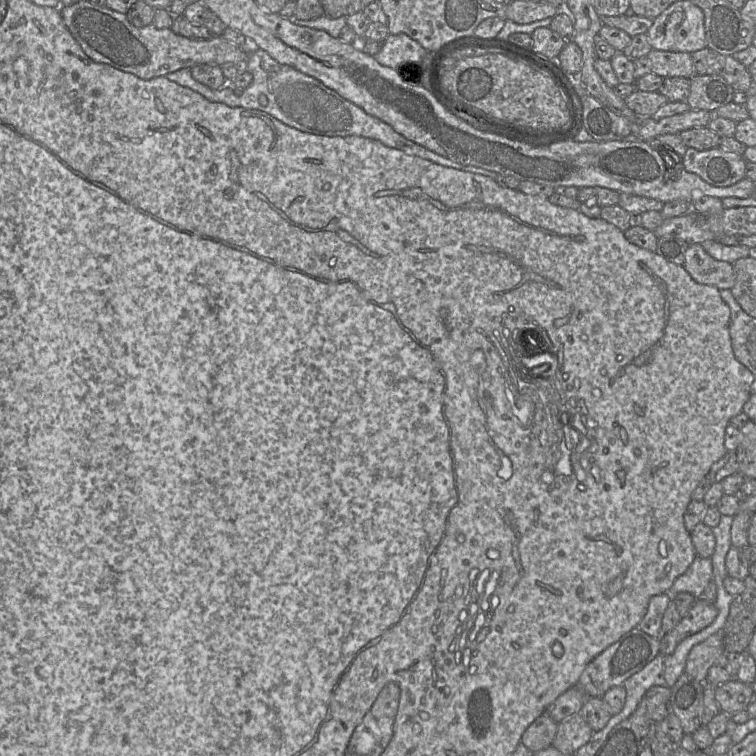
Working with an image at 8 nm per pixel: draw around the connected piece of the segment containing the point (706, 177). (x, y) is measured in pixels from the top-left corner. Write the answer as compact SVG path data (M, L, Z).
M716 147L705 151L688 148L682 164L711 186L728 187L746 177L746 161L734 152Z

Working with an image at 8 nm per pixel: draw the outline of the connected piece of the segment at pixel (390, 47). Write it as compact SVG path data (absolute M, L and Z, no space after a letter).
M400 33L388 35L381 50L373 57L383 66L397 71L405 71L403 74L416 76L421 70L419 64L426 53L427 50L417 41Z

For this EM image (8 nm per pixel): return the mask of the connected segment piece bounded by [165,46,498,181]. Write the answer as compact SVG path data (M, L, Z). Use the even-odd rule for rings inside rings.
M250 46L248 48L248 59L242 69L250 72L253 80L244 90L233 89L229 85L225 85L219 90L211 89L196 81L192 77L189 68L177 70L167 74L165 77L181 86L196 91L211 102L223 103L229 107L259 110L302 132L328 137L360 136L376 140L389 148L402 151L406 155L418 157L444 167L479 174L497 181L497 172L477 166L464 165L445 158L405 138L389 124L366 113L362 108L344 99L314 77L306 75L289 65L279 63L260 48L251 48Z

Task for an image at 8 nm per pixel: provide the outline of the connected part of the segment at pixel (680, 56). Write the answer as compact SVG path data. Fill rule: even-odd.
M651 49L648 53L651 72L663 78L680 77L690 79L694 74L691 53Z

